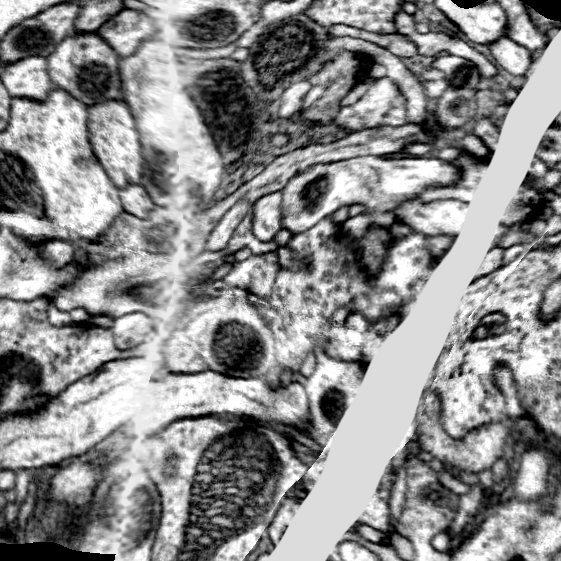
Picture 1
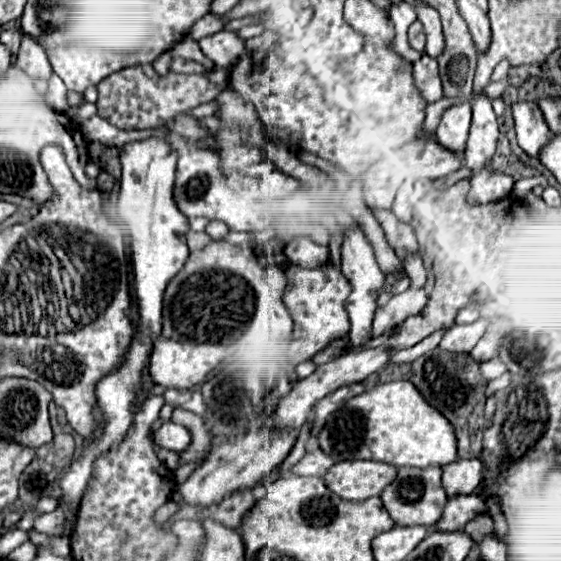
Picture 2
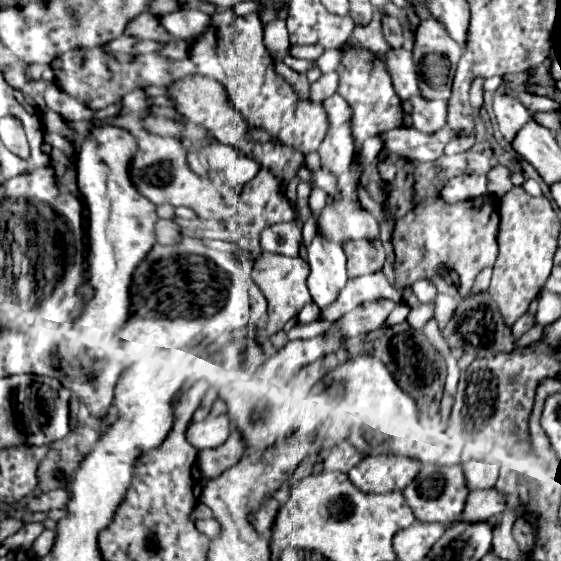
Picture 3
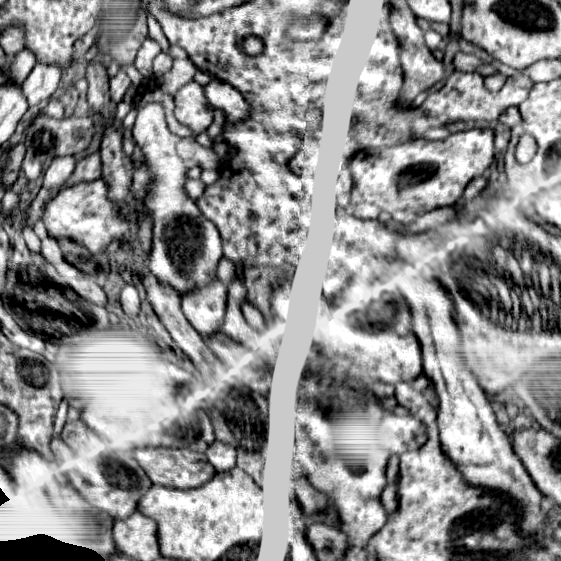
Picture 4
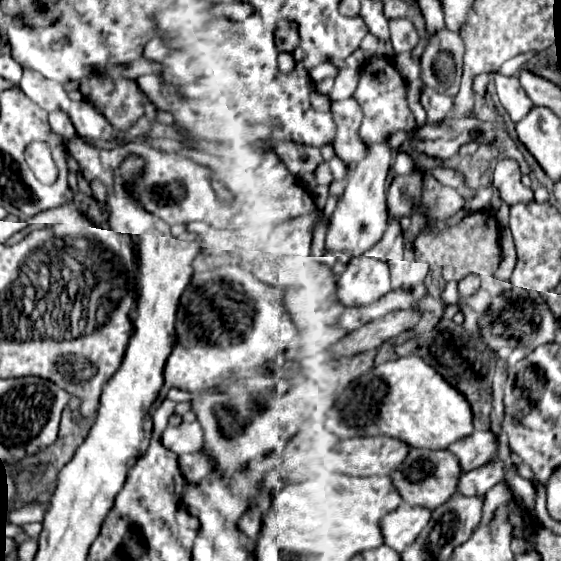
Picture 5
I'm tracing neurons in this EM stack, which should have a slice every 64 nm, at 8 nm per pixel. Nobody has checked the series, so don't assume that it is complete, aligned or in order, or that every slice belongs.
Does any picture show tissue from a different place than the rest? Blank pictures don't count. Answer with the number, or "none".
none

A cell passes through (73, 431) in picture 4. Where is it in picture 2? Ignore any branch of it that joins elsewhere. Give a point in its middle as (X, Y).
(462, 477)

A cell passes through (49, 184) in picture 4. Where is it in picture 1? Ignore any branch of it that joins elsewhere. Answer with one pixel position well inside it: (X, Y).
(433, 89)

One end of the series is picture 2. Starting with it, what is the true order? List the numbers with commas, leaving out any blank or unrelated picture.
2, 3, 5, 1, 4

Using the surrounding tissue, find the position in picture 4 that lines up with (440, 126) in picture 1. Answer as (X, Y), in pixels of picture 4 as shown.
(99, 147)

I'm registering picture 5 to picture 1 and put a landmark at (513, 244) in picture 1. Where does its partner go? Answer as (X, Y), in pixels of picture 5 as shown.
(338, 74)

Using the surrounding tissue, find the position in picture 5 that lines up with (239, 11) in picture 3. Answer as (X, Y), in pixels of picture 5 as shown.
(247, 12)

